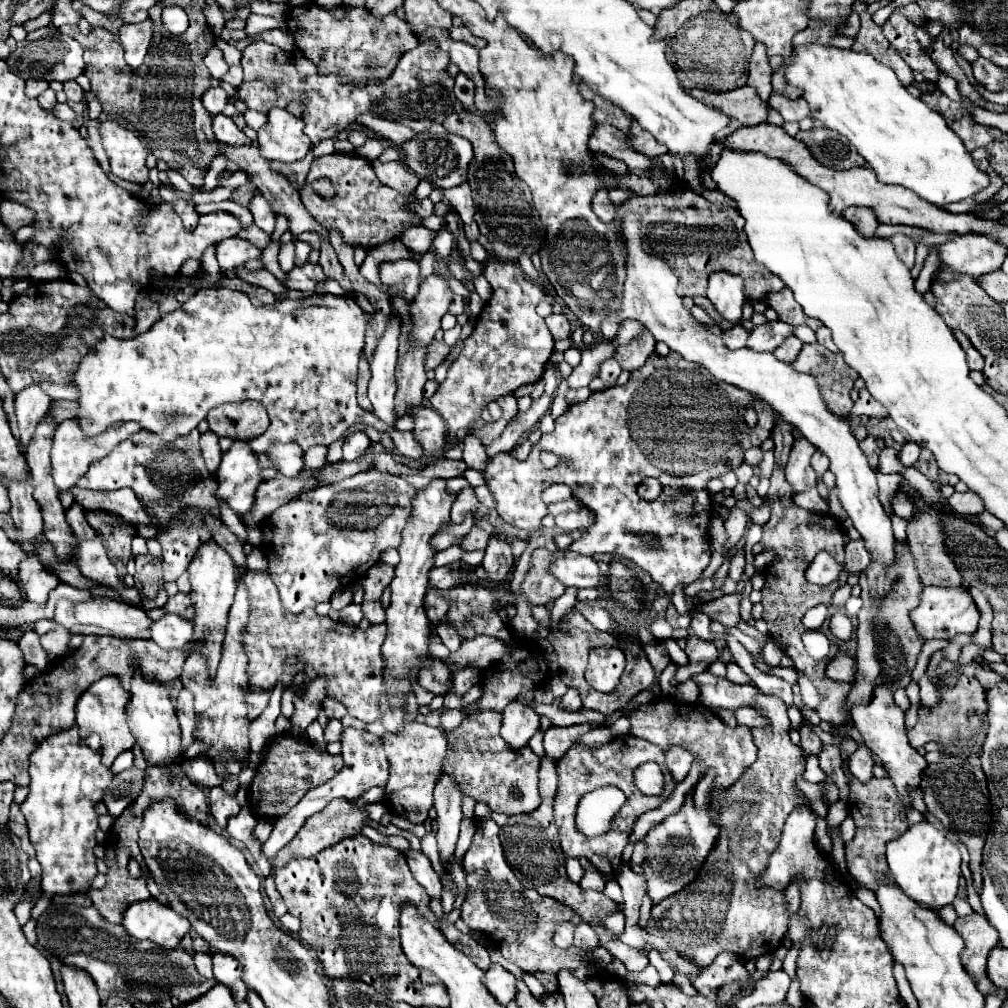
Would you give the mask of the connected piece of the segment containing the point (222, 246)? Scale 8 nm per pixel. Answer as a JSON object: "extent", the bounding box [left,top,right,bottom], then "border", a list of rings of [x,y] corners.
{"extent":[216,236,262,270],"border":[[[238,236],[234,238],[226,238],[222,242],[218,242],[216,246],[216,256],[220,262],[220,268],[224,270],[232,270],[236,266],[246,264],[252,258],[260,258],[262,256],[262,248],[254,246],[248,240],[242,240]]]}

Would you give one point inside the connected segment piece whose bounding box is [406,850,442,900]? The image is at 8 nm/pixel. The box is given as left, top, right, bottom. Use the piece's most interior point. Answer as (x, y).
(418, 861)

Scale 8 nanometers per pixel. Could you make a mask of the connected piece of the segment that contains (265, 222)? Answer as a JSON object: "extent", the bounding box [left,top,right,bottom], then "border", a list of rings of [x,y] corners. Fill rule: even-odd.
{"extent":[250,196,276,234],"border":[[[254,196],[252,202],[250,202],[250,212],[254,216],[254,224],[258,228],[262,228],[266,234],[270,234],[274,230],[274,222],[276,222],[276,216],[274,216],[274,210],[270,206],[270,202],[264,198],[264,196]]]}

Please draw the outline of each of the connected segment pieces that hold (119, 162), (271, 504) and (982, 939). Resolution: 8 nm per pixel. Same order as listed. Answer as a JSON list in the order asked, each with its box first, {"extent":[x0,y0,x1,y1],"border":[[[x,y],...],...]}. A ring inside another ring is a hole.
[{"extent":[98,120,148,184],"border":[[[114,120],[98,124],[98,132],[102,136],[102,146],[110,160],[112,174],[136,184],[144,184],[148,180],[148,152],[142,138],[134,130],[128,130]]]},{"extent":[242,470,312,528],"border":[[[304,470],[300,474],[300,478],[286,478],[282,476],[280,472],[270,478],[270,480],[264,480],[256,492],[256,500],[254,500],[254,506],[242,516],[242,522],[250,528],[258,528],[262,526],[262,522],[278,508],[282,506],[282,502],[290,500],[292,494],[300,492],[302,486],[304,486],[304,480],[312,476],[310,470]]]},{"extent":[954,914,1006,1000],"border":[[[978,914],[958,918],[954,922],[954,928],[964,940],[962,966],[970,974],[970,978],[976,982],[978,990],[984,996],[994,994],[994,996],[1006,1000],[1006,990],[998,990],[998,986],[994,986],[986,974],[986,958],[998,942],[998,932],[990,926],[990,922],[986,922]]]}]

